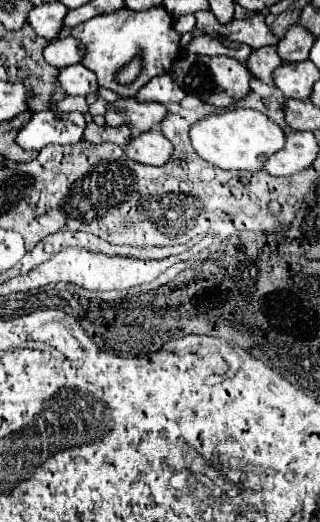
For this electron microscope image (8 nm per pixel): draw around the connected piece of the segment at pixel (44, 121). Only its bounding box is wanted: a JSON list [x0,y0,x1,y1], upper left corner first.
[16,109,84,151]

